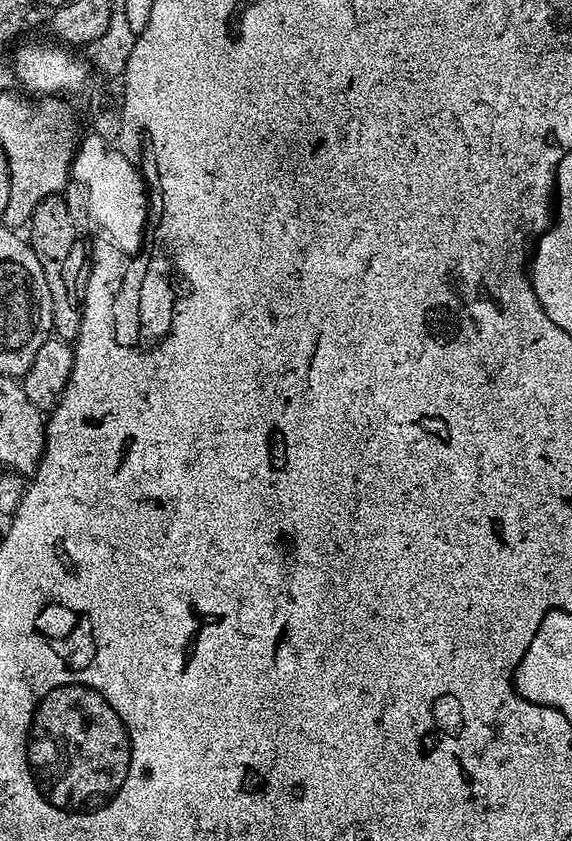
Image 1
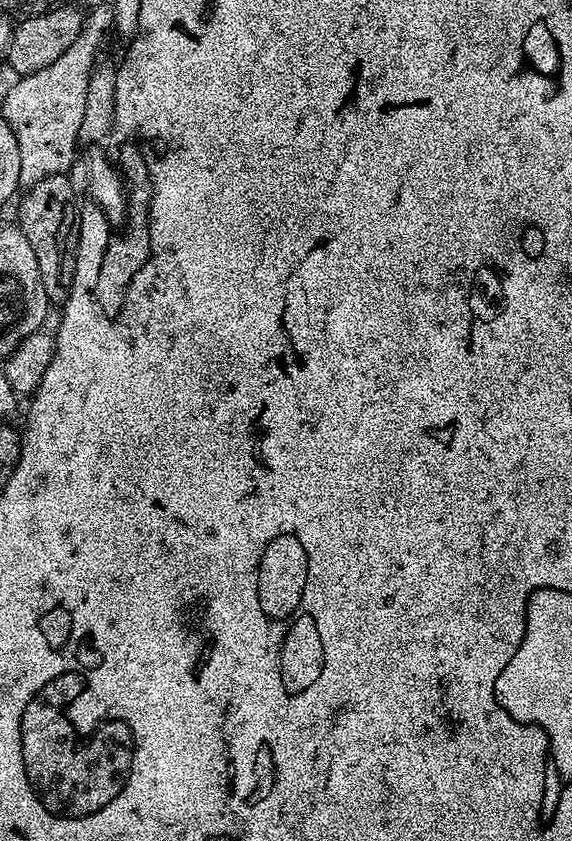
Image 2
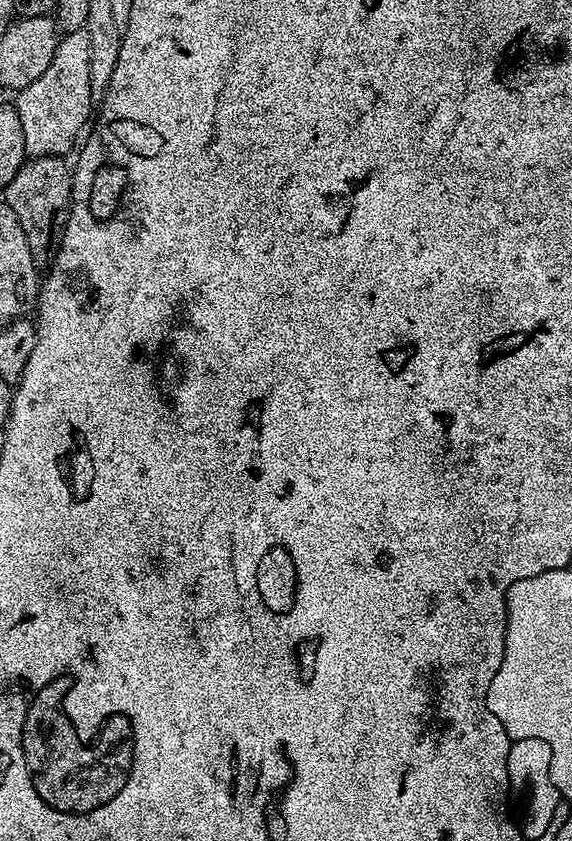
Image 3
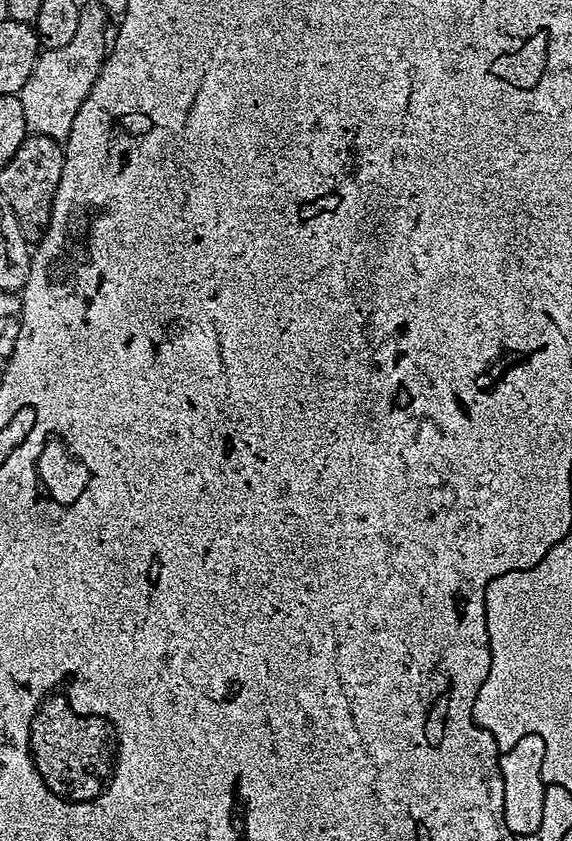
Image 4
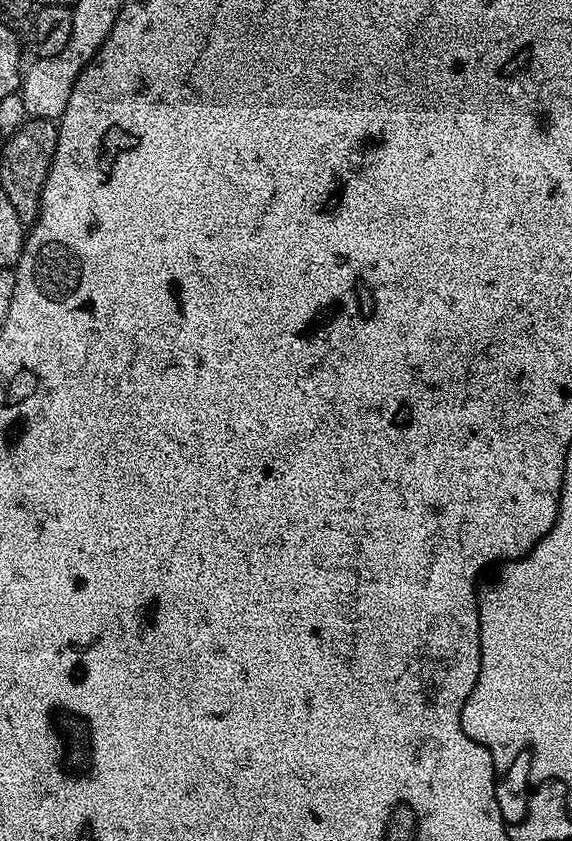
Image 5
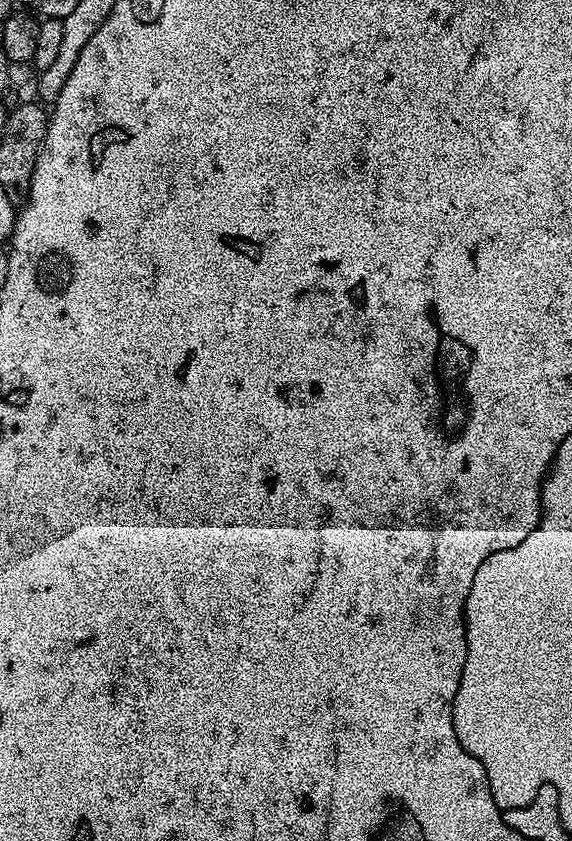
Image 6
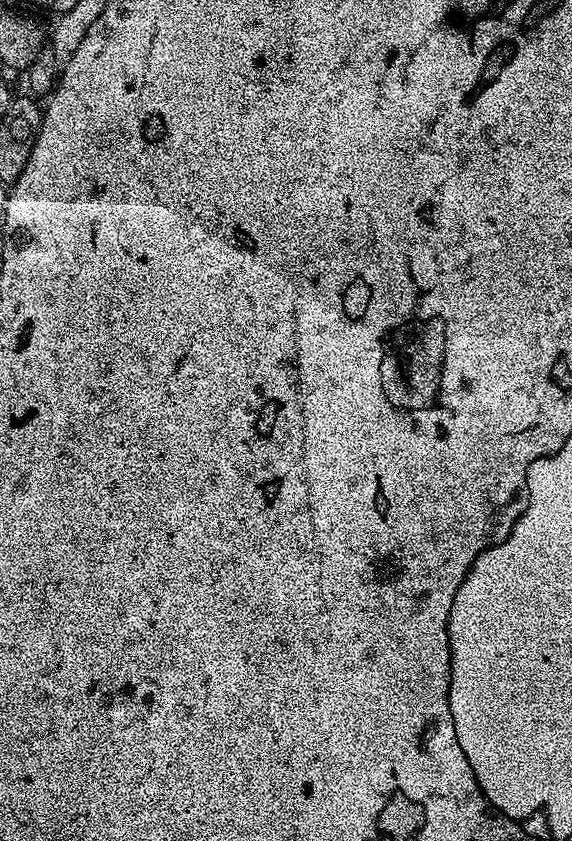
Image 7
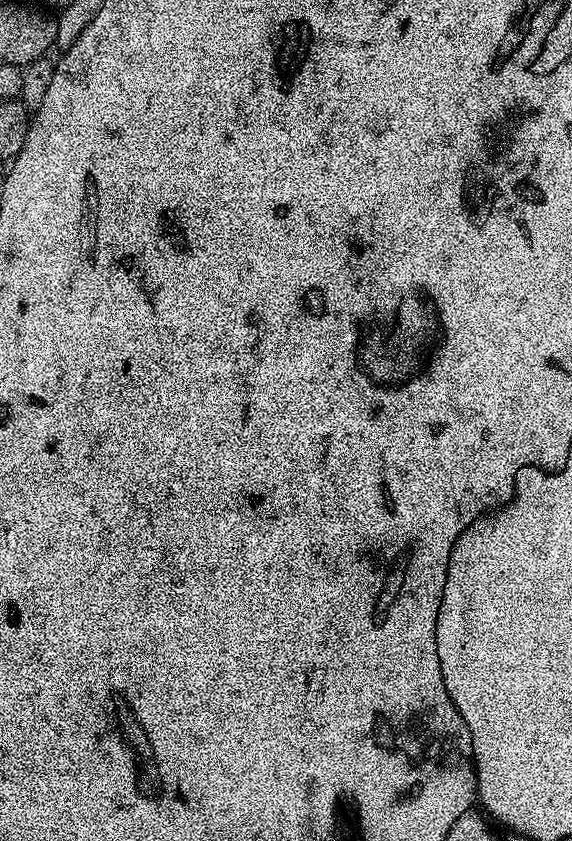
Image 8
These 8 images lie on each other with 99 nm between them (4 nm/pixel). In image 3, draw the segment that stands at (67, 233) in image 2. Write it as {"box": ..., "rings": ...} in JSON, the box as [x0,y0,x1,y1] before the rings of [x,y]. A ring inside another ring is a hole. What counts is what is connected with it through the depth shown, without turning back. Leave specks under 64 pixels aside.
{"box":[2,156,73,258],"rings":[[[58,156],[25,159],[18,174],[14,174],[10,186],[6,186],[2,198],[10,206],[10,210],[14,210],[18,226],[22,226],[22,234],[26,234],[26,242],[30,242],[30,254],[37,258],[51,257],[64,234],[68,209],[73,207],[72,168],[69,161]]]}

